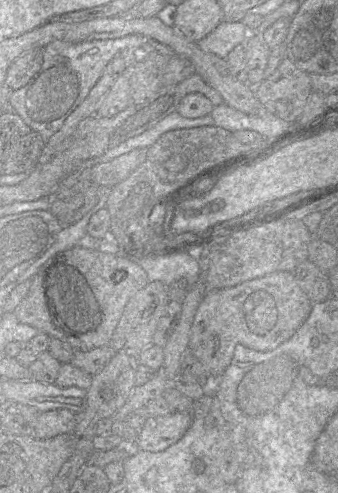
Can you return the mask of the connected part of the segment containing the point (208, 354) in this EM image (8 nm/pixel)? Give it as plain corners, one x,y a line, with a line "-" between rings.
289,271
273,272
227,289
210,290
201,301
193,321
189,342
190,352
216,378
221,377
231,365
238,345
260,352
276,349
289,340
304,324
314,304
300,287
294,272

